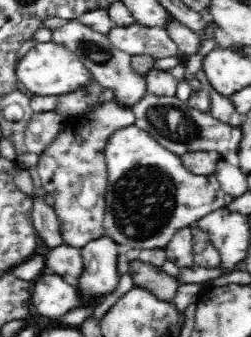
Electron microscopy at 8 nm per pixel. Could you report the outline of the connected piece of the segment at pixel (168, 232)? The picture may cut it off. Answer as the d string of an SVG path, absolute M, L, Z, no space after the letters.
M135 124L118 129L108 139L104 151L108 173L108 186L105 199L104 233L116 244L127 245L135 249L163 248L172 241L177 231L187 228L193 222L224 208L225 192L221 190L219 180L214 175L192 174L176 153L151 137L147 131Z

